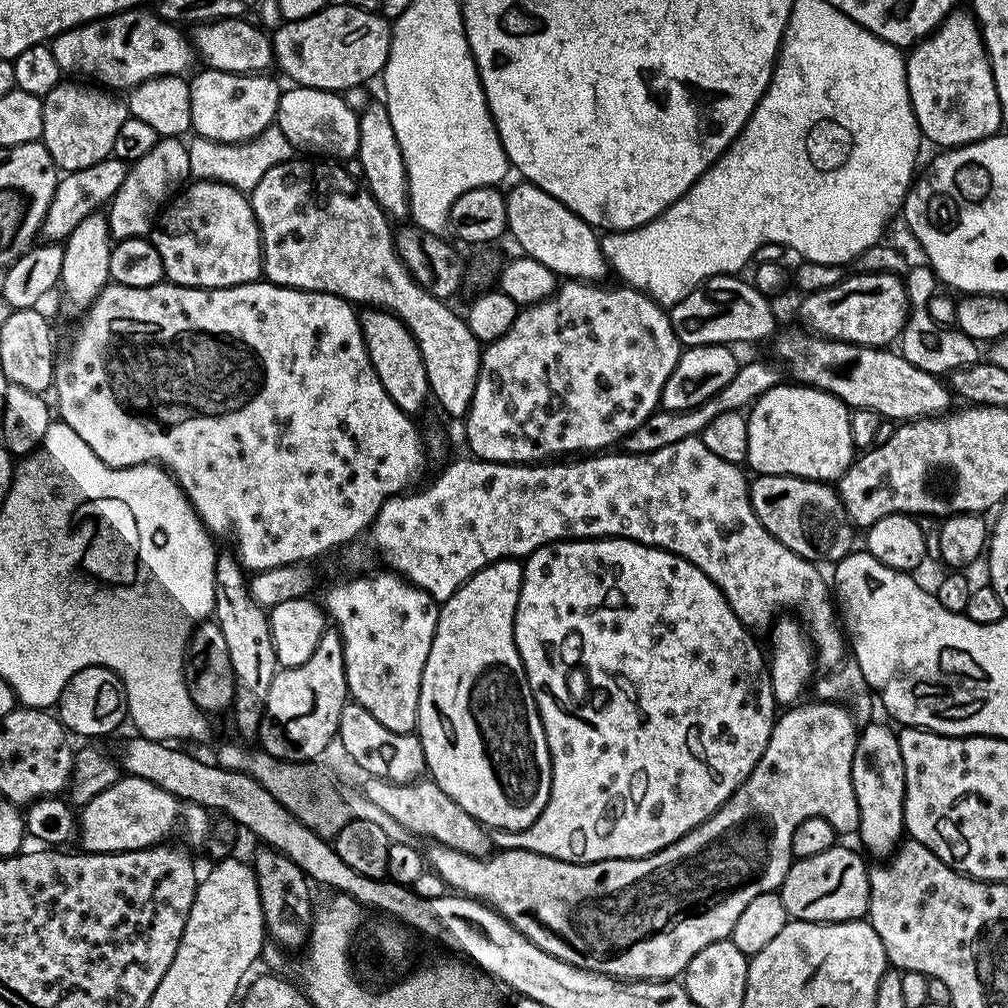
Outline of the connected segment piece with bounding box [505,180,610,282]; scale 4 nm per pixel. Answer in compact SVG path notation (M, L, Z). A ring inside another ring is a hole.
M525 180L519 183L507 191L505 200L508 232L518 242L520 250L559 277L589 282L605 281L610 269L602 254L599 235L592 225L540 187Z

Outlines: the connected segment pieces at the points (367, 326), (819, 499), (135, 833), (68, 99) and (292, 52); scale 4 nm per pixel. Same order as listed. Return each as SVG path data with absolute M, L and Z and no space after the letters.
M369 307L367 310L359 313L359 318L360 329L366 342L366 350L370 354L374 370L378 374L378 378L382 382L386 394L390 394L394 406L398 406L403 412L409 414L417 414L416 412L422 411L424 403L429 403L430 389L428 387L428 379L426 378L426 366L422 362L420 347L414 338L414 334L408 329L404 321L399 320L392 312L384 311L383 308Z
M759 473L749 483L749 496L762 526L800 557L815 564L835 564L853 551L855 527L845 514L839 493L829 483L801 476Z
M125 775L82 808L78 816L79 847L85 852L136 852L140 848L150 848L169 839L180 816L180 808L181 801L166 790L137 776Z
M66 80L42 98L41 141L59 171L76 172L86 166L96 165L111 155L114 139L118 136L122 123L130 117L127 103L123 99L115 101L110 96L113 95L99 87Z
M347 2L329 3L321 12L310 14L301 20L290 20L281 23L277 32L271 33L272 54L275 67L281 68L292 79L293 85L302 88L317 88L342 94L348 88L358 85L367 85L381 75L388 61L390 46L392 45L392 24L379 11L368 11L356 8Z

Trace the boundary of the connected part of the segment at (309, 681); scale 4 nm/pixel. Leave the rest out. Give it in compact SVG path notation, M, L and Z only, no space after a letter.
M335 626L325 627L314 654L302 666L280 668L270 694L266 697L266 710L258 733L259 747L274 754L274 758L312 762L327 750L340 727L341 712L348 703L346 654L344 640Z

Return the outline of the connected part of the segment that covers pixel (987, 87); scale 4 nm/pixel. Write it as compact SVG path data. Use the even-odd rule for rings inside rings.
M957 10L950 13L936 27L935 32L925 36L906 56L906 82L912 109L920 127L921 137L940 150L961 148L979 140L997 135L1005 123L998 102L998 90L994 86L994 74L984 45L984 33L980 31L976 17L971 11Z

